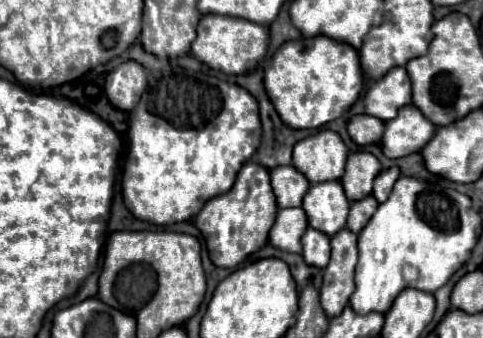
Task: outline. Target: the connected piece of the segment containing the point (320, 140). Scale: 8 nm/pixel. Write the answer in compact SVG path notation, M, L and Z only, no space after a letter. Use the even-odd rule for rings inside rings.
M322 129L322 131L318 131L294 145L292 165L298 171L302 171L302 175L306 175L306 179L310 179L310 183L314 185L314 183L322 183L326 179L342 179L346 157L348 157L348 149L346 149L342 137L336 131Z

